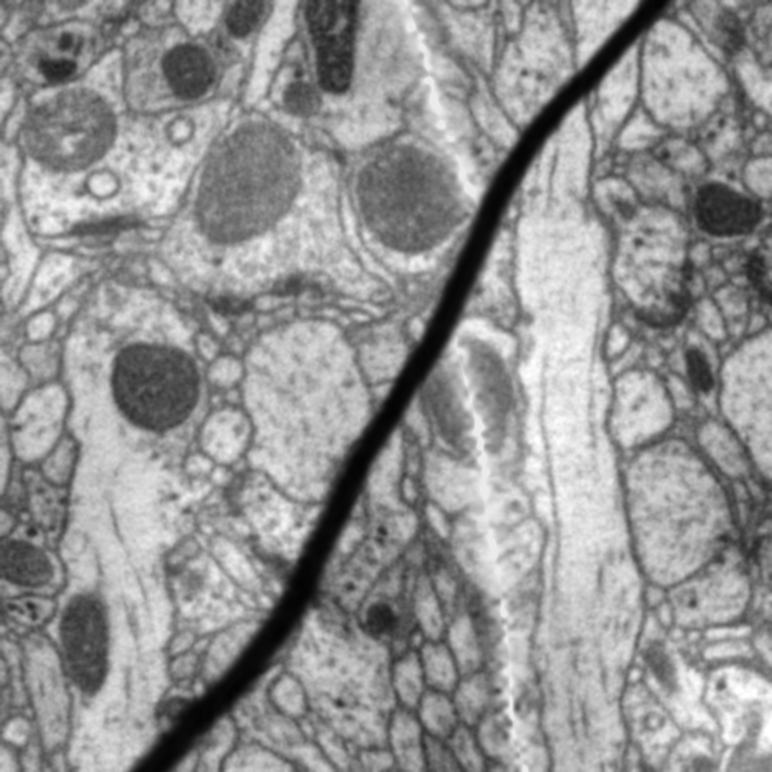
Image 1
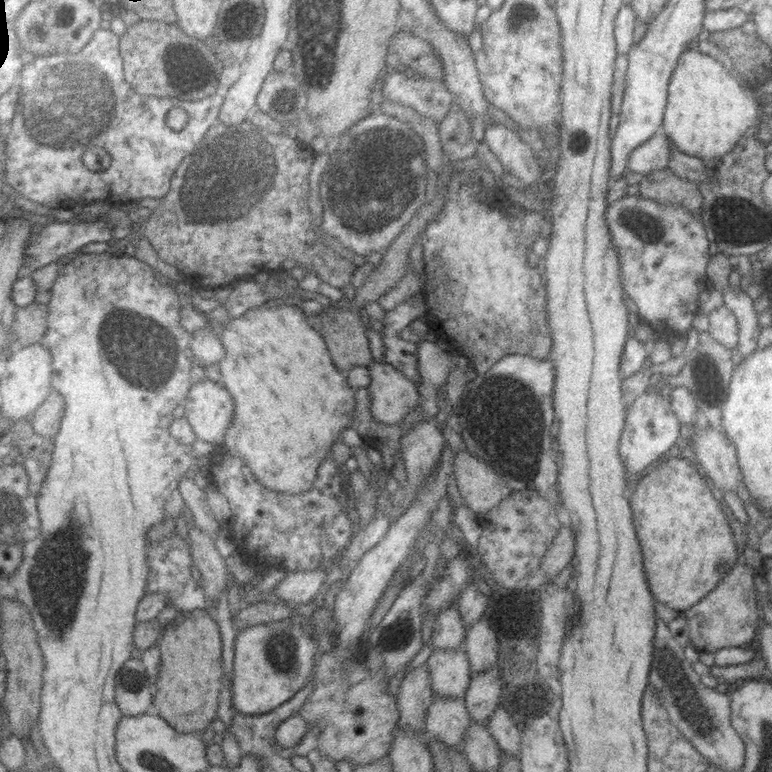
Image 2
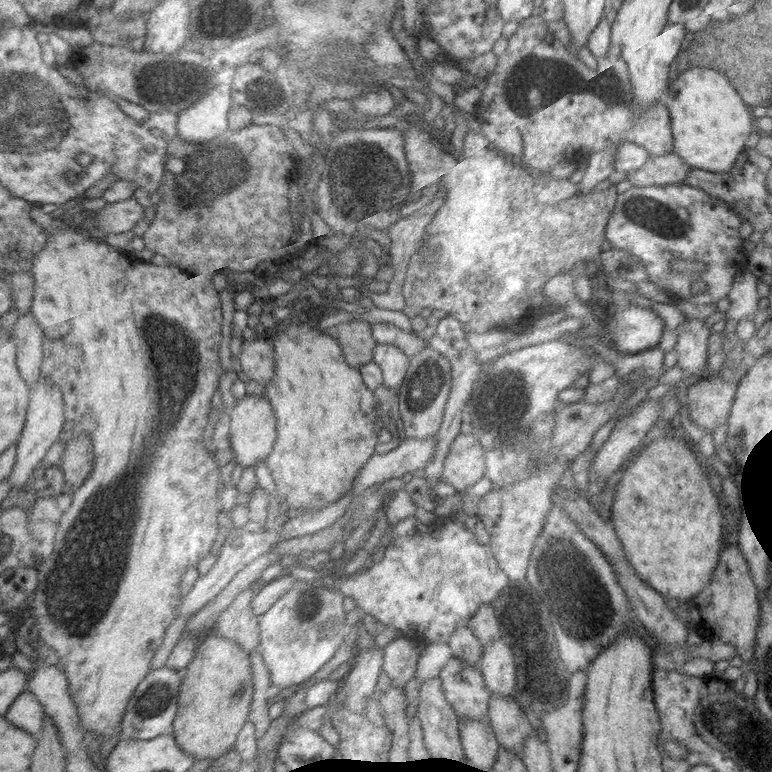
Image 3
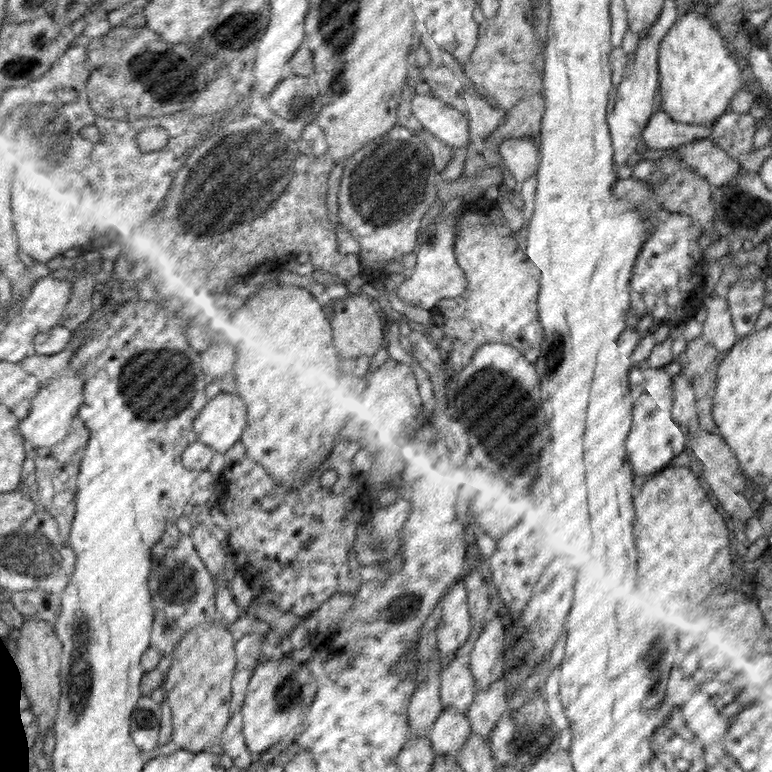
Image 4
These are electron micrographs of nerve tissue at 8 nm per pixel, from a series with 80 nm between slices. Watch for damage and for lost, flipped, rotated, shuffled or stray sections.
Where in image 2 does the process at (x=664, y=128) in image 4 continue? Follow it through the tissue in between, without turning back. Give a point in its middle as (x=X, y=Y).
(x=653, y=156)

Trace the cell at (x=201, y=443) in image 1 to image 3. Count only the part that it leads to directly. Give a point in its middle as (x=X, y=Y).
(x=254, y=424)

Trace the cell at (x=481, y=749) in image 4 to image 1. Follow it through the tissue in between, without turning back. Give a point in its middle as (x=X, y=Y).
(x=463, y=747)

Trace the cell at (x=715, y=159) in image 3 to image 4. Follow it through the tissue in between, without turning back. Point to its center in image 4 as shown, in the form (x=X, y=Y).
(x=696, y=75)

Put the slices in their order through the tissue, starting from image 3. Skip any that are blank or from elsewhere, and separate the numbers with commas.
3, 2, 1, 4

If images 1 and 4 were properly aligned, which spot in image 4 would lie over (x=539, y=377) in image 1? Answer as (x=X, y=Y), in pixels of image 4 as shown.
(x=565, y=405)

